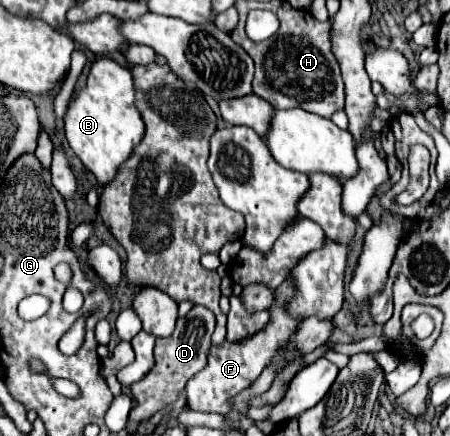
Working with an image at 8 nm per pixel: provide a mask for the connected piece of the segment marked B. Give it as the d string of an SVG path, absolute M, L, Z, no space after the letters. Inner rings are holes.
M99 57L87 77L87 87L81 89L75 101L69 101L65 113L65 135L87 171L97 177L99 185L111 183L119 167L133 153L135 145L143 139L145 125L135 105L133 75L109 57Z

